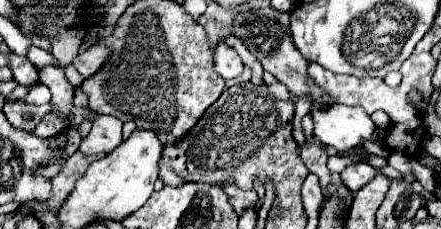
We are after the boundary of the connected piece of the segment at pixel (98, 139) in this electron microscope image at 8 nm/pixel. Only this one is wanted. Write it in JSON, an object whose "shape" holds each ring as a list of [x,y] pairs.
{"shape":[[[74,106],[68,120],[90,120],[92,130],[80,142],[84,154],[108,154],[122,142],[122,120],[106,114],[96,114],[88,106]]]}

